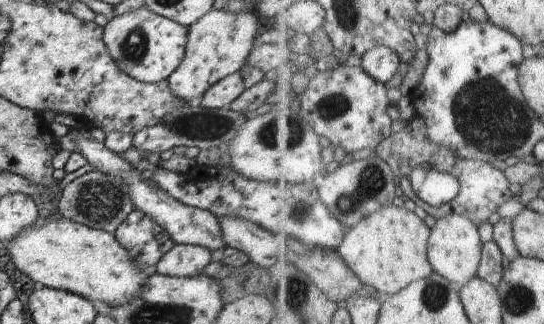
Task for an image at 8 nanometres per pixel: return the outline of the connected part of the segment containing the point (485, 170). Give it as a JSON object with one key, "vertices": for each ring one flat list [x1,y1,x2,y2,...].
{"vertices":[[460,158,457,167,454,169,454,174,462,181,462,192,459,197,456,197,454,201,449,204,434,206,426,202,423,198,419,199,419,196,417,196,417,199,415,199,417,205,425,207,425,210,437,219,441,219,449,214,460,213,469,216,479,225,485,225,485,223,501,209,501,205,509,203,509,201,515,197,513,183,511,183,511,179,507,177,505,170,502,171,491,162]]}

